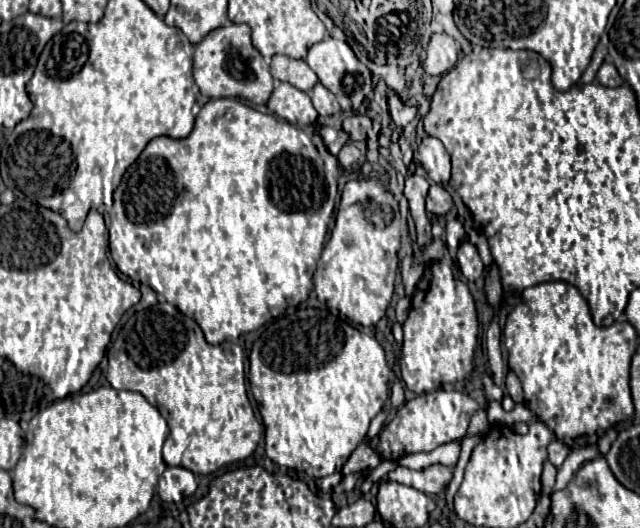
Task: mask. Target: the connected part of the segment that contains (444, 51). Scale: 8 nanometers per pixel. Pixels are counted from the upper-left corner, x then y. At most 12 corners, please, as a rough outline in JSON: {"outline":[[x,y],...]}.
{"outline":[[434,34],[424,72],[442,76],[454,68],[458,48],[448,34]]}

